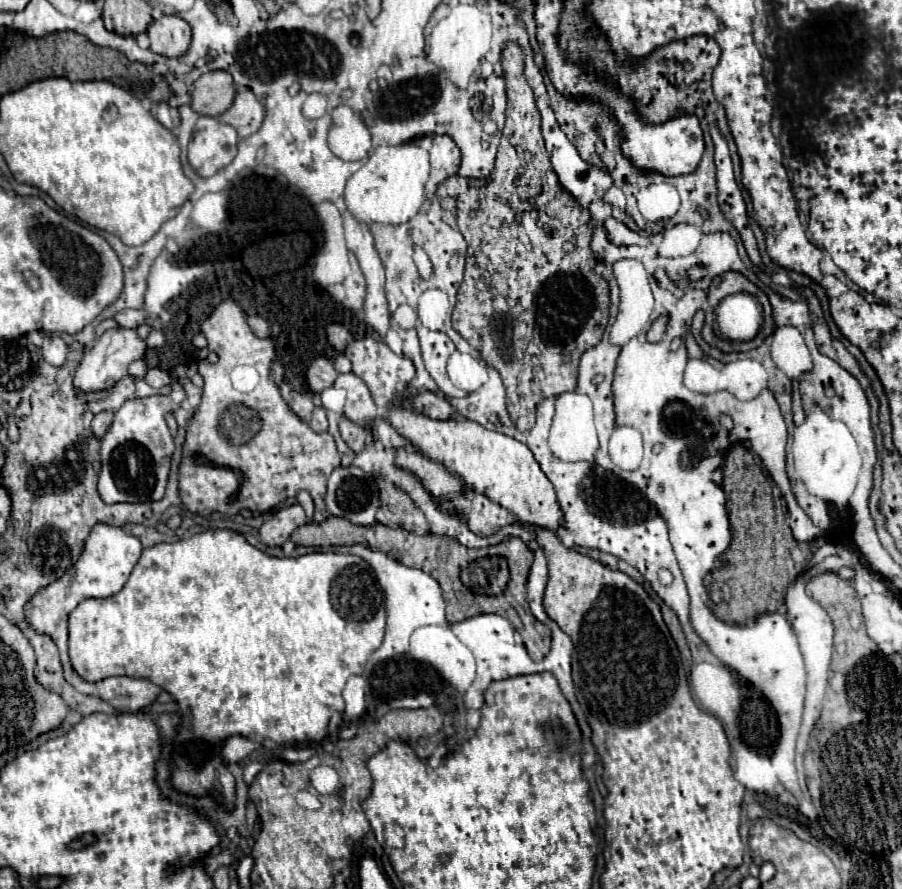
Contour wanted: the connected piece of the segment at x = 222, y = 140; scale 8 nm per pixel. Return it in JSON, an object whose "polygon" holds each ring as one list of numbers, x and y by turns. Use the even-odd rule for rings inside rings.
{"polygon":[[199,116,187,148,189,166,197,176,207,178,231,164,237,154,237,132,211,116]]}

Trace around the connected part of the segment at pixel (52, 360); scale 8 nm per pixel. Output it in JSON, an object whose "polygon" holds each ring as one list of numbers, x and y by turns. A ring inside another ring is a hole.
{"polygon":[[45,336,43,338,43,358,45,362,49,362,51,366,61,366,67,358,67,344,59,338,59,336]]}

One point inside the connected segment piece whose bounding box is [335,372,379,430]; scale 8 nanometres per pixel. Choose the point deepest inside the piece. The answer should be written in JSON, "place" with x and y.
{"place":[359,406]}

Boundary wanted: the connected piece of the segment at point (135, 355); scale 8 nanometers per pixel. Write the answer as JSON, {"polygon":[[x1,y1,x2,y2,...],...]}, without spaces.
{"polygon":[[113,328,113,330,107,330,91,350,85,350,83,354,83,360,75,372,75,378,73,378,73,384,77,390,89,394,89,392,99,392,99,390,105,390,105,388,111,388,115,382,119,382,125,374,127,374,127,368,133,360,139,360,145,356,145,340,141,340,137,336,135,330,129,330,129,328]]}

